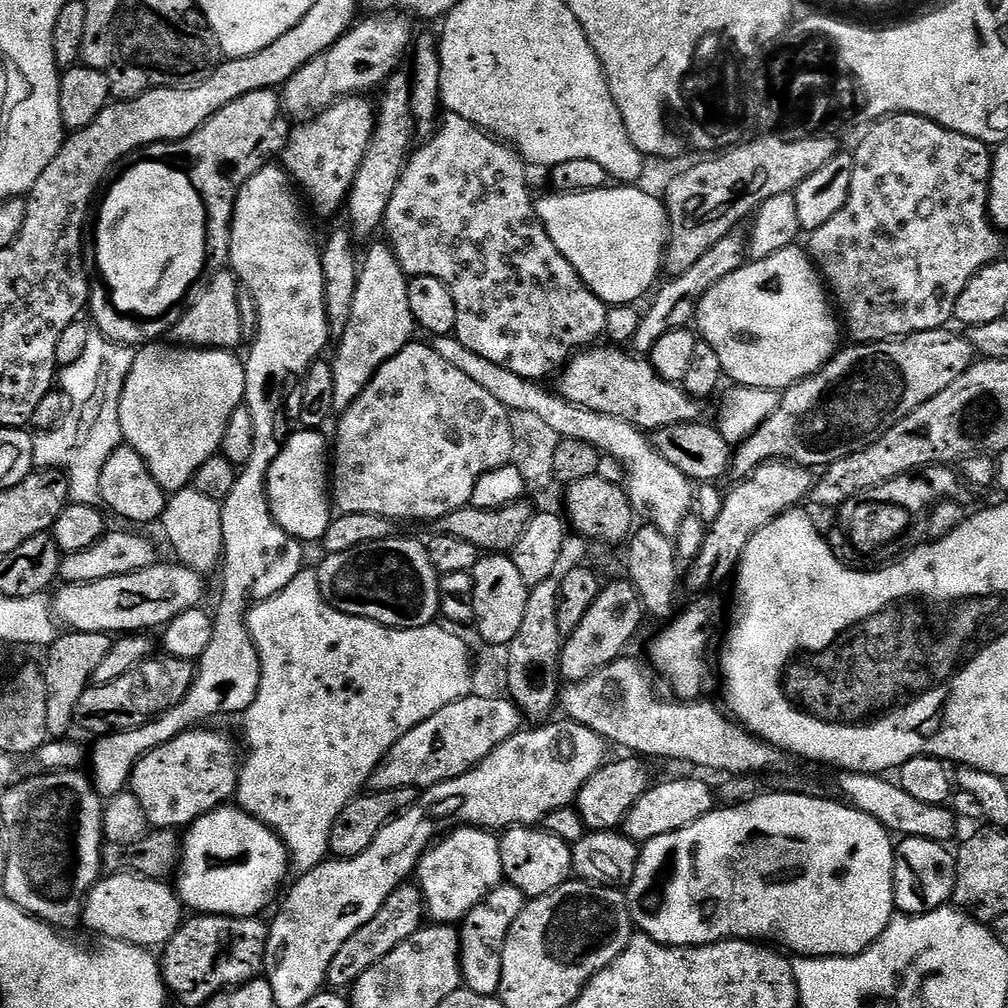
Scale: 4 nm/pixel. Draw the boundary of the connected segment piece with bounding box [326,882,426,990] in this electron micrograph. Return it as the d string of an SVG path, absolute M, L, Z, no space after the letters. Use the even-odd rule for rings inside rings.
M399 884L390 894L390 898L382 902L382 910L378 910L378 914L374 914L374 918L370 918L370 922L366 922L362 930L354 930L354 934L350 934L346 942L342 942L342 950L334 954L334 962L330 962L328 967L327 987L332 990L351 989L352 983L362 974L366 974L366 970L370 970L374 962L382 962L382 958L386 958L386 954L390 954L394 946L402 946L402 942L406 942L410 934L418 931L425 920L424 895L420 892L419 884Z

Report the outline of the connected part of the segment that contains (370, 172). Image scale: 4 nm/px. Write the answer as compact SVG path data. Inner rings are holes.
M407 71L393 72L392 77L384 81L378 95L380 104L378 100L376 129L346 201L346 212L352 218L350 231L357 241L381 231L386 206L390 206L390 198L394 198L394 190L402 178L409 156L414 151L412 139L418 133L418 125L412 113L412 78Z

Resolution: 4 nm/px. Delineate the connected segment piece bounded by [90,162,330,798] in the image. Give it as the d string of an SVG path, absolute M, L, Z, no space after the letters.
M273 162L265 166L262 170L258 170L258 174L254 174L254 178L250 178L250 182L246 182L246 186L242 186L242 190L236 199L236 209L232 215L232 241L230 242L230 250L228 255L230 257L230 268L234 273L237 280L247 291L251 292L254 302L258 302L258 330L256 331L254 339L251 341L252 349L249 350L248 356L246 355L246 363L244 365L244 404L250 410L250 418L254 418L254 451L250 453L250 462L246 462L237 471L236 481L234 482L234 490L230 490L230 494L222 501L220 505L220 513L222 514L222 534L224 535L224 554L222 557L222 573L224 572L224 593L220 596L220 605L217 606L216 612L212 616L212 633L210 634L210 646L206 646L206 650L201 654L198 667L195 669L192 678L192 688L186 694L186 698L178 706L174 706L170 710L160 713L158 718L153 718L147 724L142 725L141 728L129 728L126 732L114 732L110 736L99 737L95 741L96 745L90 748L90 764L92 760L92 772L90 771L90 779L97 792L101 797L111 798L118 793L125 791L129 787L132 768L135 764L145 756L150 750L154 750L163 744L169 744L174 738L178 738L183 732L195 729L197 726L203 725L204 720L208 720L211 716L216 716L219 712L237 712L243 714L248 711L248 707L254 702L254 698L258 694L258 682L260 681L260 659L258 658L258 650L252 641L252 635L246 623L246 613L253 604L261 599L262 594L265 597L275 596L276 593L281 592L286 586L290 586L290 582L294 582L294 578L298 578L300 572L305 571L306 564L304 564L304 548L305 545L301 541L296 540L290 534L286 534L286 530L282 530L282 526L278 524L274 518L274 514L270 508L268 501L268 471L270 466L282 449L284 449L284 442L290 435L290 427L288 428L288 415L297 411L301 388L306 378L306 374L310 370L310 366L316 360L321 359L325 355L324 347L327 346L328 340L330 341L330 333L328 330L328 314L326 310L326 294L324 293L324 275L322 274L322 258L320 257L321 249L318 247L318 240L312 237L310 229L304 225L304 216L300 213L300 200L296 197L298 193L297 185L294 183L288 171L283 168L279 163Z

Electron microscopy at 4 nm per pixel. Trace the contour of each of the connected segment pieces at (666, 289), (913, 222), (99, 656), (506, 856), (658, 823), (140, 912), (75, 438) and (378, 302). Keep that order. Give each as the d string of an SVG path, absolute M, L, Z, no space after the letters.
M743 227L735 228L730 234L726 234L726 238L714 242L714 246L710 246L710 250L706 250L706 254L702 254L702 258L698 258L698 262L694 262L694 266L690 266L690 270L671 277L667 281L669 284L661 283L658 291L651 297L653 300L648 312L646 308L641 315L638 334L634 334L631 347L637 353L650 354L654 350L654 346L658 346L658 340L664 334L689 327L696 319L694 302L699 301L700 297L706 295L714 286L718 286L718 282L722 282L722 278L726 278L726 274L734 274L734 270L741 268L745 264L747 256L748 232Z
M911 112L889 114L873 123L864 133L866 134L861 138L860 145L854 149L854 178L850 181L850 198L846 198L846 206L842 206L842 210L838 210L838 214L834 214L834 218L830 218L826 226L818 226L818 230L814 230L807 237L806 248L838 305L838 312L846 325L847 335L849 332L853 336L851 339L857 344L878 344L881 340L899 340L919 332L945 327L949 323L948 319L951 321L955 317L958 297L962 295L962 290L966 290L970 278L974 278L978 270L1001 259L1001 233L988 217L993 153L989 145L966 134L958 134L934 122L929 116L917 116Z
M65 631L47 649L48 661L43 661L44 681L46 682L46 730L49 737L64 738L74 728L78 698L92 684L94 670L110 654L113 637L107 632Z
M517 826L507 829L500 836L504 879L518 886L526 898L545 896L558 886L568 883L573 875L572 845L554 838L554 834L544 831L540 826Z
M664 780L653 783L652 787L634 802L634 810L626 814L622 825L625 836L629 836L635 844L648 844L654 838L662 838L662 834L674 834L674 830L686 830L698 818L710 814L717 807L718 801L712 788L704 780Z
M132 870L114 872L105 875L88 892L88 899L84 901L84 914L82 922L98 935L104 936L105 941L121 940L127 944L133 944L139 948L149 950L163 949L164 945L174 938L174 934L179 930L180 925L186 919L186 909L180 895L171 883L154 878L146 878Z
M92 331L85 352L74 366L59 373L58 384L68 395L68 413L57 428L38 435L32 441L32 462L37 469L59 468L68 477L68 494L73 504L99 505L100 475L106 458L121 447L124 435L120 425L120 399L126 374L134 366L137 349L116 344L101 332Z
M387 243L374 245L365 256L363 253L358 290L354 290L354 306L350 306L350 322L338 337L336 357L330 360L334 374L332 407L337 413L344 413L356 401L374 374L394 354L413 343L412 332L417 331L417 326L410 310L409 279Z

